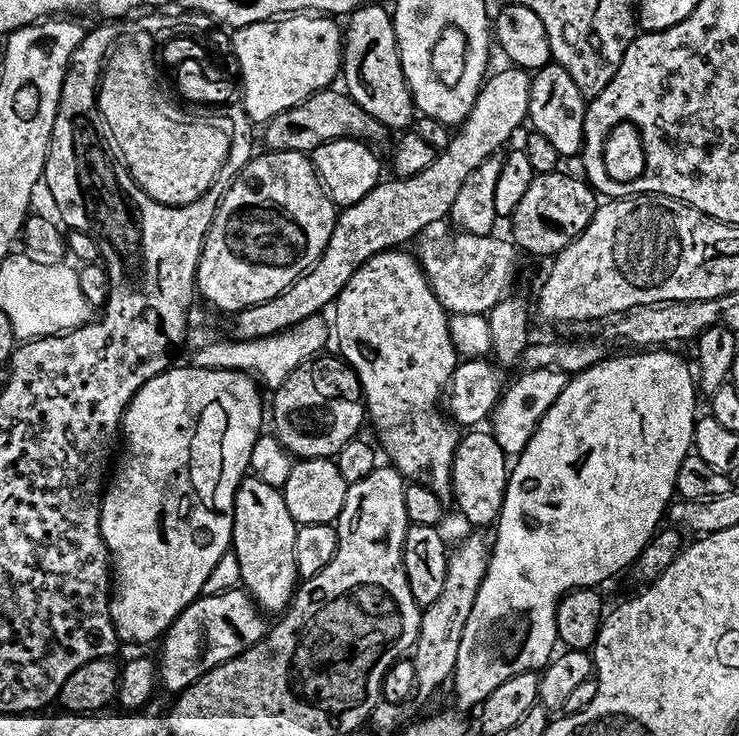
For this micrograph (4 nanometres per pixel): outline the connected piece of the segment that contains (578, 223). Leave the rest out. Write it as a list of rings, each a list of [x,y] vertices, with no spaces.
[[[564,170],[533,175],[522,202],[518,202],[510,217],[510,236],[521,253],[554,258],[575,236],[586,230],[598,207],[598,193],[587,179],[577,176],[567,176]]]

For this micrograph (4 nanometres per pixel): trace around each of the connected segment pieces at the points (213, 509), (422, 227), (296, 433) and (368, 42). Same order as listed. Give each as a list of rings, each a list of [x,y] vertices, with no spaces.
[[[169,366],[162,374],[150,378],[134,394],[134,398],[124,411],[122,421],[122,444],[124,453],[120,456],[120,469],[111,473],[100,498],[100,529],[104,545],[108,547],[110,557],[110,599],[108,609],[116,635],[121,641],[129,640],[132,644],[144,644],[147,640],[159,637],[172,624],[177,614],[196,599],[204,591],[206,578],[210,578],[210,570],[214,570],[218,558],[229,551],[232,543],[232,523],[234,522],[234,498],[236,491],[245,476],[249,475],[250,450],[254,450],[254,442],[262,435],[260,423],[265,423],[266,408],[260,405],[262,388],[249,373],[243,370],[210,370],[209,368],[176,368]]]
[[[504,66],[501,72],[494,72],[485,79],[468,117],[451,133],[448,147],[439,154],[433,155],[432,161],[425,169],[413,176],[381,179],[380,183],[374,186],[374,190],[366,194],[366,198],[341,207],[334,230],[330,234],[330,242],[322,255],[312,263],[312,267],[303,272],[290,286],[286,286],[286,290],[274,294],[274,298],[235,313],[235,335],[239,339],[257,340],[263,336],[274,336],[277,332],[285,332],[287,328],[292,328],[306,318],[323,313],[325,311],[323,308],[327,304],[329,307],[340,297],[341,290],[346,286],[346,282],[350,282],[354,270],[361,268],[367,260],[374,258],[380,252],[399,249],[407,245],[404,244],[407,240],[415,241],[425,231],[438,225],[436,223],[440,219],[444,220],[449,215],[458,190],[461,189],[466,178],[474,170],[478,170],[478,166],[482,166],[486,158],[497,155],[501,151],[499,148],[519,130],[520,123],[528,120],[532,76],[525,69],[515,66]]]
[[[321,354],[299,364],[290,378],[275,389],[270,404],[271,431],[293,457],[318,460],[335,457],[346,442],[357,439],[360,423],[366,420],[366,405],[356,372],[339,355]]]
[[[366,2],[347,13],[346,20],[348,28],[346,24],[342,32],[342,81],[349,98],[358,102],[366,114],[378,118],[385,129],[407,129],[414,120],[414,105],[402,72],[391,11],[380,4]]]

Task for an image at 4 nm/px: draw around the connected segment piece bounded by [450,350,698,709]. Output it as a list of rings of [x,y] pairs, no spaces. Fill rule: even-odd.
[[[636,350],[631,353],[633,356],[616,356],[613,360],[605,358],[600,363],[590,366],[585,372],[575,373],[562,390],[562,394],[558,394],[554,406],[550,406],[550,410],[546,410],[546,414],[538,422],[526,450],[522,450],[522,454],[515,457],[508,474],[500,518],[494,525],[496,541],[491,541],[488,568],[485,570],[485,576],[481,578],[473,609],[470,610],[465,630],[462,631],[462,638],[458,643],[456,668],[450,677],[450,685],[452,684],[453,690],[456,691],[458,707],[475,709],[483,704],[490,690],[502,686],[506,678],[543,669],[558,648],[556,607],[560,597],[574,591],[575,588],[596,588],[603,580],[618,575],[623,568],[625,571],[636,561],[638,554],[661,527],[668,506],[674,499],[678,466],[682,466],[684,459],[693,451],[692,431],[698,419],[698,412],[695,412],[698,388],[694,383],[693,369],[691,367],[688,369],[687,362],[672,352],[675,351]]]

